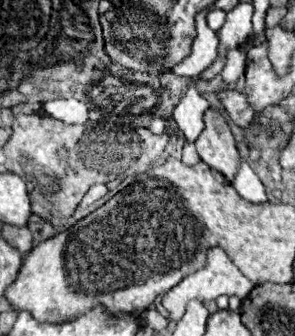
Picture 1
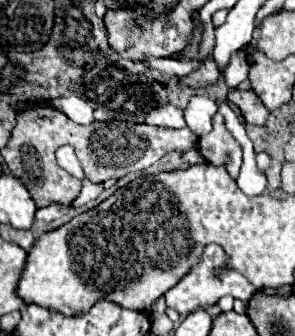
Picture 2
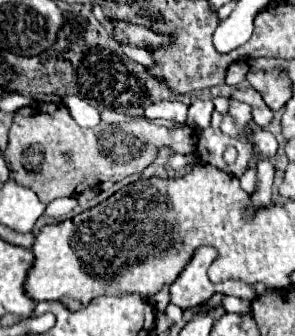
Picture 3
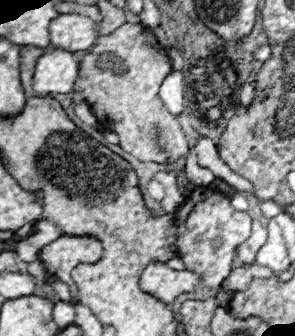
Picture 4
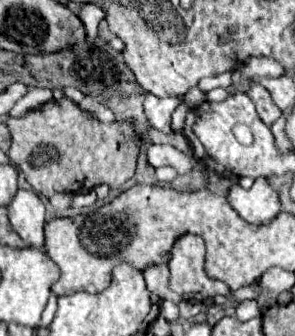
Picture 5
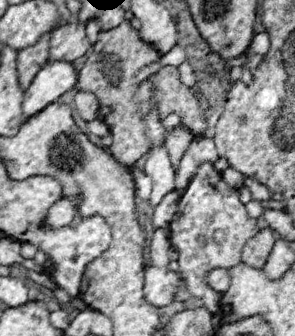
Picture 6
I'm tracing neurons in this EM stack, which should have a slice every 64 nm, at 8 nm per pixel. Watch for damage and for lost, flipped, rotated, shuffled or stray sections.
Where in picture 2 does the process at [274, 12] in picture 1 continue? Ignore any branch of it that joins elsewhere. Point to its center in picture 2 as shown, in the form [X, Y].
[292, 3]

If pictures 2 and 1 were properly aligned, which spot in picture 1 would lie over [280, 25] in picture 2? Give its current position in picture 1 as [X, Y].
[281, 27]

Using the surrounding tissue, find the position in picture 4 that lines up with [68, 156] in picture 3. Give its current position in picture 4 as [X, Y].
[124, 91]

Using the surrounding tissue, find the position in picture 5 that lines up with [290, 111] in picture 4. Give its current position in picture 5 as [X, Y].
[160, 18]

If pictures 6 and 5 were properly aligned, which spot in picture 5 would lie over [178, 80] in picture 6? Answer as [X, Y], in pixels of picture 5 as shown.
[80, 100]

